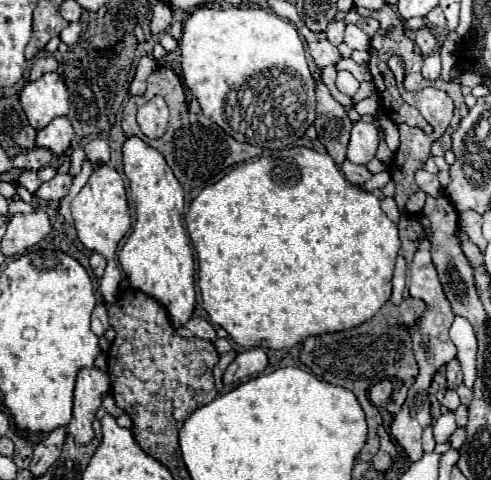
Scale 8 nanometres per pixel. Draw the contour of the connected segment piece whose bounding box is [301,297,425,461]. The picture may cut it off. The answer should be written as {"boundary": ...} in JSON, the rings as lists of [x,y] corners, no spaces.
{"boundary":[[[409,297],[409,299],[403,299],[401,305],[393,305],[391,301],[387,301],[375,317],[361,323],[359,327],[339,331],[339,333],[325,333],[325,335],[317,335],[317,337],[307,337],[302,343],[301,363],[305,363],[319,379],[353,391],[359,405],[365,411],[369,435],[367,435],[365,447],[359,453],[361,461],[371,461],[379,449],[377,427],[381,423],[377,423],[377,421],[381,417],[377,413],[377,407],[367,397],[369,371],[397,371],[399,379],[415,379],[417,377],[417,363],[413,357],[413,349],[411,349],[411,337],[407,331],[403,333],[397,329],[397,321],[405,321],[407,327],[411,327],[423,315],[423,311],[425,311],[425,303],[421,299]]]}

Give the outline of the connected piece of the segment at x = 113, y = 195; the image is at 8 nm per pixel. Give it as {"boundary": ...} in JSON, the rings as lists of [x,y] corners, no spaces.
{"boundary":[[[101,165],[97,169],[93,169],[87,185],[79,191],[79,195],[73,199],[71,203],[71,211],[73,211],[73,219],[75,219],[75,229],[77,229],[77,237],[79,241],[93,253],[99,253],[107,259],[107,269],[105,275],[101,279],[101,295],[107,303],[115,301],[115,293],[119,289],[119,281],[121,281],[121,273],[117,269],[115,263],[115,251],[119,241],[125,237],[125,233],[131,227],[131,215],[129,215],[129,205],[127,205],[127,193],[125,193],[125,181],[121,179],[121,175],[107,167]]]}

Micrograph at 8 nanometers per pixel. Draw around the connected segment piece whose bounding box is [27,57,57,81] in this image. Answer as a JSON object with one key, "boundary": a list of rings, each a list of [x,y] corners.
{"boundary":[[[41,57],[35,61],[35,65],[31,67],[31,73],[29,73],[29,79],[27,81],[35,81],[39,79],[41,75],[49,73],[49,71],[55,71],[57,69],[57,61],[53,57]]]}

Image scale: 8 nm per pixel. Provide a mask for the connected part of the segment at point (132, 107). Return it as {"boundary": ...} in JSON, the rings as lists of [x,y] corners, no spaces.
{"boundary":[[[157,67],[157,69],[153,71],[153,75],[147,79],[147,91],[145,91],[145,95],[131,97],[131,99],[127,101],[125,111],[123,111],[123,131],[125,131],[127,137],[137,135],[137,137],[143,139],[141,129],[139,129],[139,125],[137,125],[137,119],[135,119],[135,113],[137,113],[137,109],[143,105],[143,101],[149,101],[151,97],[159,95],[159,87],[161,87],[161,85],[165,85],[165,87],[163,87],[163,97],[165,97],[165,101],[167,101],[167,105],[169,105],[171,121],[169,121],[169,129],[165,131],[165,135],[163,135],[161,139],[155,139],[155,141],[153,141],[153,139],[147,139],[147,143],[149,143],[151,147],[155,147],[157,151],[163,153],[163,157],[167,159],[167,165],[173,169],[175,177],[179,179],[179,183],[183,185],[183,189],[185,189],[187,193],[189,193],[189,191],[195,191],[195,189],[203,189],[203,187],[207,187],[209,183],[219,181],[233,165],[243,163],[243,161],[249,161],[249,159],[255,159],[255,157],[261,155],[261,149],[259,149],[259,147],[253,147],[253,145],[246,143],[237,143],[237,141],[235,141],[231,135],[227,135],[219,125],[215,125],[211,119],[207,119],[207,117],[203,115],[197,100],[192,100],[193,102],[196,102],[196,109],[191,108],[190,105],[189,111],[189,105],[185,103],[185,93],[183,93],[181,81],[179,81],[179,77],[173,73],[173,69],[169,69],[169,67]]]}

